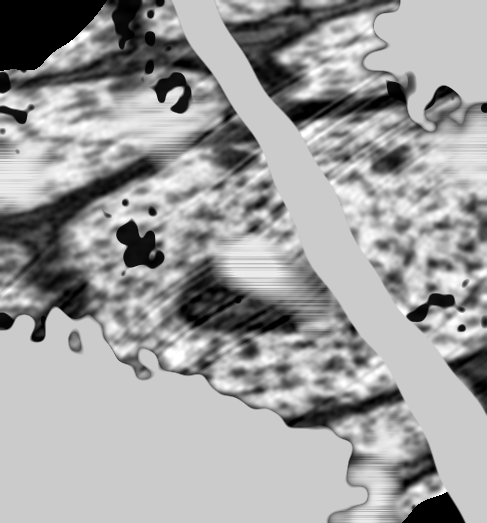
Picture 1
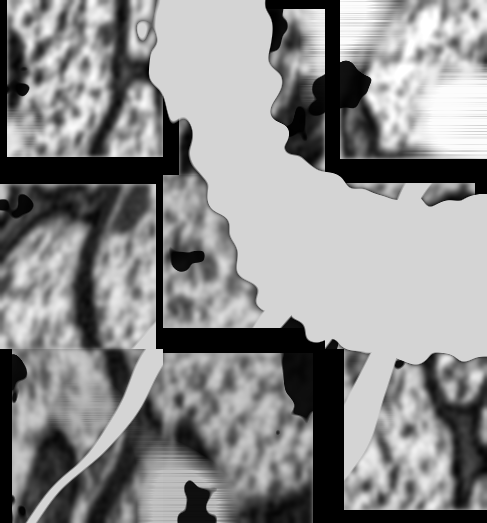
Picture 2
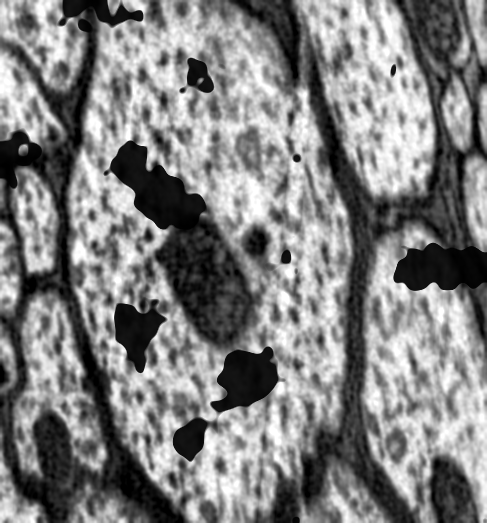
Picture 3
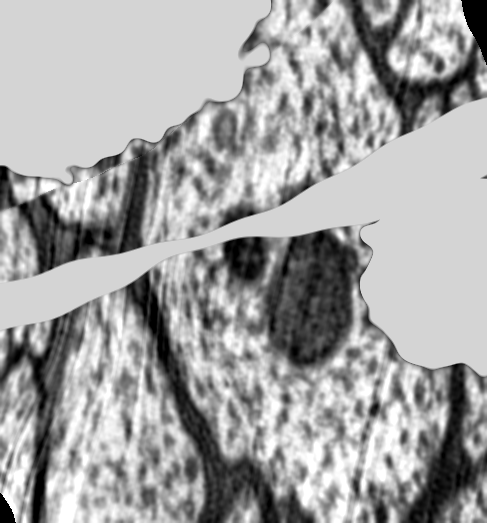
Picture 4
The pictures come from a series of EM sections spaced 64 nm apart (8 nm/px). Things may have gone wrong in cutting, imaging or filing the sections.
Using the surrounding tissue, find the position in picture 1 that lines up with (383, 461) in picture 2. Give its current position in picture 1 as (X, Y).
(415, 299)

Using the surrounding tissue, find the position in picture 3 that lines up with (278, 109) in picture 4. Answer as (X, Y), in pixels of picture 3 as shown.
(188, 155)

